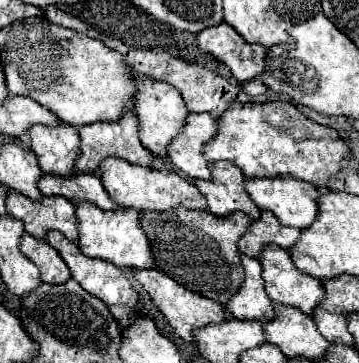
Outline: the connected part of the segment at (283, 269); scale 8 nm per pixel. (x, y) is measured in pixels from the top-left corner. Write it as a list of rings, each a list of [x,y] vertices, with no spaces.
[[[266,245],[262,251],[260,251],[260,259],[262,263],[262,279],[264,279],[264,289],[268,293],[268,297],[276,303],[282,303],[282,305],[290,305],[290,307],[296,307],[300,309],[302,313],[306,315],[312,315],[314,307],[322,301],[324,297],[324,289],[322,289],[322,283],[314,277],[308,277],[304,273],[300,273],[296,269],[296,265],[292,263],[288,251],[280,249],[278,245]]]

